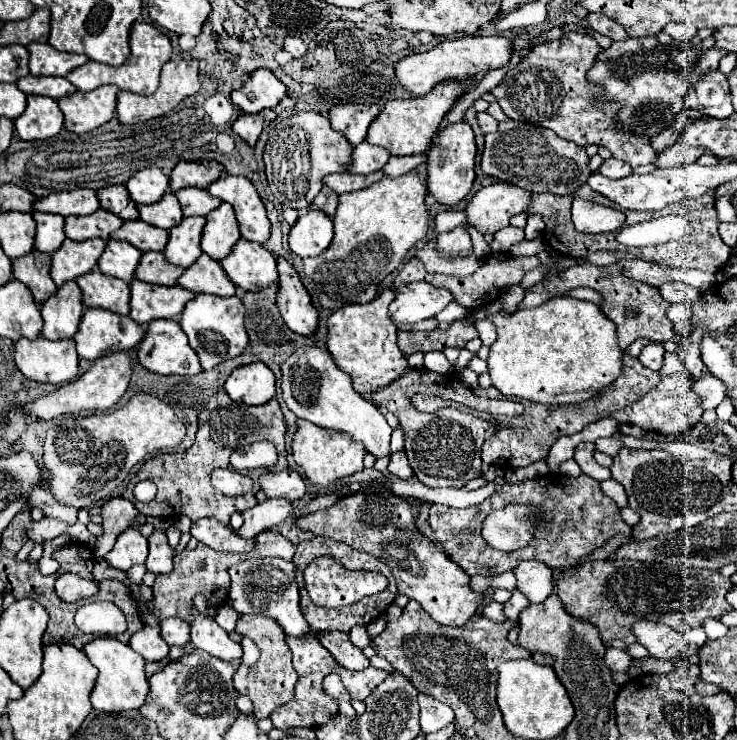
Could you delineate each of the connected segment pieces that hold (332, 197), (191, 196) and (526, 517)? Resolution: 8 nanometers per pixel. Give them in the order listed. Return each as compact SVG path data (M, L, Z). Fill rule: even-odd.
M323 185L323 189L319 191L319 195L317 195L315 201L313 201L313 205L315 205L319 211L327 213L329 217L335 215L337 203L339 203L339 195L337 195L335 191L331 191L327 185Z
M179 189L179 191L175 191L175 195L181 203L185 217L191 217L191 215L205 217L207 213L211 213L213 209L217 209L221 205L221 201L213 195L209 195L207 189Z
M507 505L491 511L483 521L483 539L499 551L515 551L533 539L531 507Z

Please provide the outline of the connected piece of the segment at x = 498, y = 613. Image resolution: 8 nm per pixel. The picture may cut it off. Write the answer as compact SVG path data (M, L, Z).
M491 601L491 603L483 605L483 615L487 615L487 617L489 617L489 619L493 619L493 621L499 621L499 623L503 623L503 621L505 621L503 605L501 605L501 603L497 603L497 601Z

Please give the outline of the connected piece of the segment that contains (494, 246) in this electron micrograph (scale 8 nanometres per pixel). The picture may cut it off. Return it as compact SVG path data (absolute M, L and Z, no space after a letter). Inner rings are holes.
M513 225L501 229L499 233L495 233L495 239L493 243L489 245L491 251L509 251L511 245L515 245L517 241L523 241L525 235L523 235L523 229L517 229Z

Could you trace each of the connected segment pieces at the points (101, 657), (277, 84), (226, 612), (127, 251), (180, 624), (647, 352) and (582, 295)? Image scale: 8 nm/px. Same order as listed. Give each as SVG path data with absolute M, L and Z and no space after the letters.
M97 637L83 647L89 661L99 669L99 677L95 689L91 691L91 705L97 711L129 711L139 709L145 703L149 693L149 681L145 677L145 659L135 653L129 645L111 639L111 637Z
M257 69L249 75L245 85L229 95L231 103L243 113L259 113L261 109L273 109L287 95L287 87L265 69Z
M225 605L225 607L221 607L221 609L219 609L219 615L217 615L217 623L221 625L225 631L230 633L234 632L238 618L239 613L237 613L233 607Z
M109 239L107 249L99 257L99 269L105 275L113 275L113 277L123 279L125 283L131 283L135 267L139 265L139 259L141 259L139 249L123 243L123 241Z
M169 617L161 621L161 639L165 639L169 647L183 647L190 641L190 625L177 617Z
M651 343L651 345L647 345L647 347L641 351L639 361L641 361L645 367L649 367L649 369L659 371L659 369L661 369L661 363L663 363L663 353L665 353L665 349L663 349L661 343Z
M581 287L581 289L571 289L567 295L577 297L577 299L583 299L583 301L593 301L593 303L597 303L599 307L601 307L601 303L603 303L603 297L601 297L597 291L585 289L585 287Z

